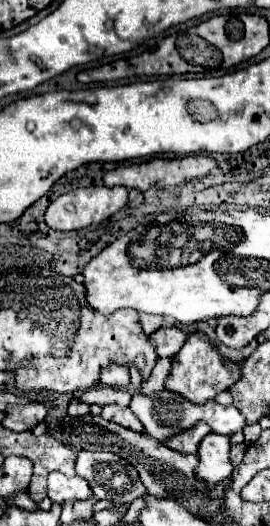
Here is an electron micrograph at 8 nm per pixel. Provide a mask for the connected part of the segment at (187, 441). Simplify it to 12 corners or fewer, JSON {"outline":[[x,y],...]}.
{"outline":[[208,424],[172,436],[166,446],[196,454],[200,440],[210,432]]}

